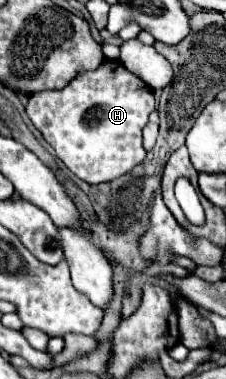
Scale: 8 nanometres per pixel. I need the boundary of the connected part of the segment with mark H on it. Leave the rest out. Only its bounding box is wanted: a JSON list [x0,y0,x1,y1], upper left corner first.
[25,59,155,185]

